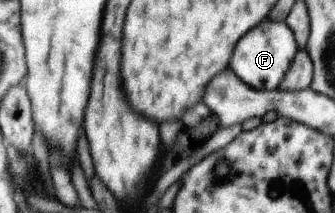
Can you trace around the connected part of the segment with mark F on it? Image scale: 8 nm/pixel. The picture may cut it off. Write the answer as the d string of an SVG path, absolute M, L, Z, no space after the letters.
M265 21L265 25L257 25L245 41L237 47L237 53L233 55L231 69L249 86L257 90L279 90L285 75L293 65L293 57L296 56L297 42L293 37L293 30L289 24L279 21Z

